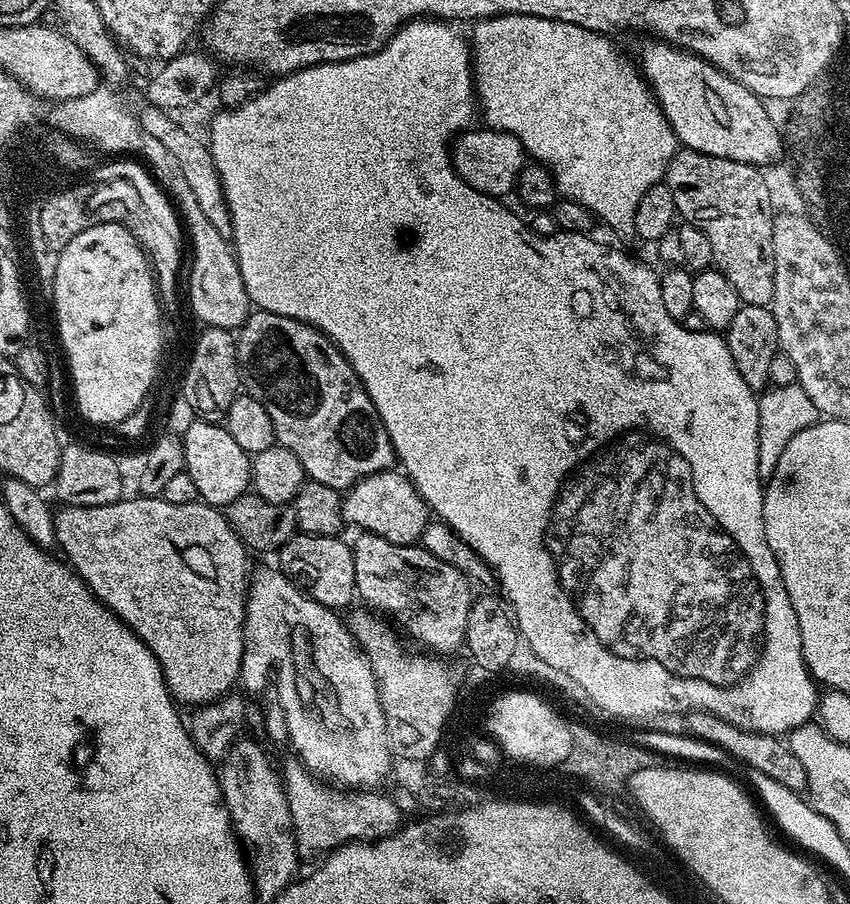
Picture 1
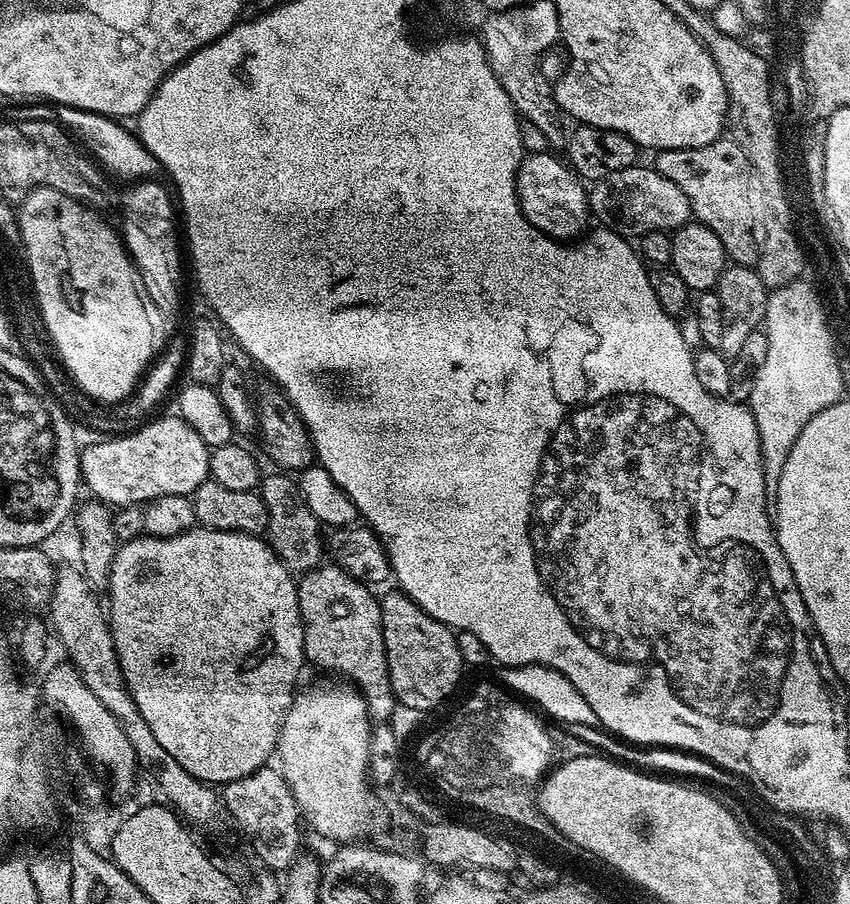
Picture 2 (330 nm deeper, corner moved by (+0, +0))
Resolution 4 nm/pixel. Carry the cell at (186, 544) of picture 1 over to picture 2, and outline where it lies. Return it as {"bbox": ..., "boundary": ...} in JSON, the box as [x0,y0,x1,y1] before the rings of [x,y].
{"bbox":[106,526,306,786],"boundary":[[[197,526],[190,530],[186,530],[182,534],[174,534],[170,538],[149,536],[145,534],[138,538],[134,538],[133,540],[123,541],[123,543],[116,549],[114,562],[110,566],[110,582],[106,589],[108,604],[112,609],[109,610],[107,604],[108,609],[106,612],[106,620],[111,627],[113,642],[116,644],[117,658],[120,663],[121,672],[124,675],[125,686],[128,687],[129,694],[132,695],[133,701],[137,703],[138,711],[142,714],[142,718],[144,718],[147,725],[150,726],[154,738],[158,738],[158,743],[161,744],[172,757],[174,757],[174,762],[179,762],[181,764],[182,770],[186,770],[186,774],[194,774],[194,778],[198,778],[206,785],[223,786],[234,782],[236,779],[242,779],[246,778],[248,775],[253,775],[255,771],[265,767],[265,765],[273,759],[274,753],[277,751],[280,727],[284,721],[285,714],[288,712],[289,706],[297,695],[298,687],[296,688],[296,679],[300,676],[300,667],[305,667],[306,664],[306,657],[304,655],[304,627],[302,626],[302,618],[300,617],[296,586],[297,581],[294,579],[293,573],[289,572],[288,567],[276,557],[276,551],[268,545],[267,539],[261,538],[260,536],[251,536],[245,532],[214,530],[213,528],[202,528]]]}

